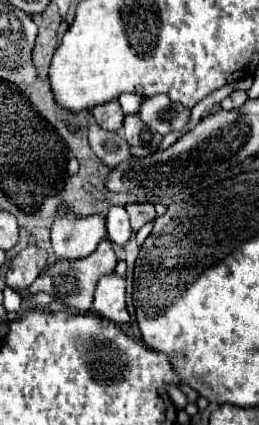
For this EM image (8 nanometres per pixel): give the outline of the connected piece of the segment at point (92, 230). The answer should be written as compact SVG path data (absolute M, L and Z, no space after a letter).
M61 208L51 228L51 244L57 258L85 258L105 238L107 226L103 216L73 218L65 208Z

